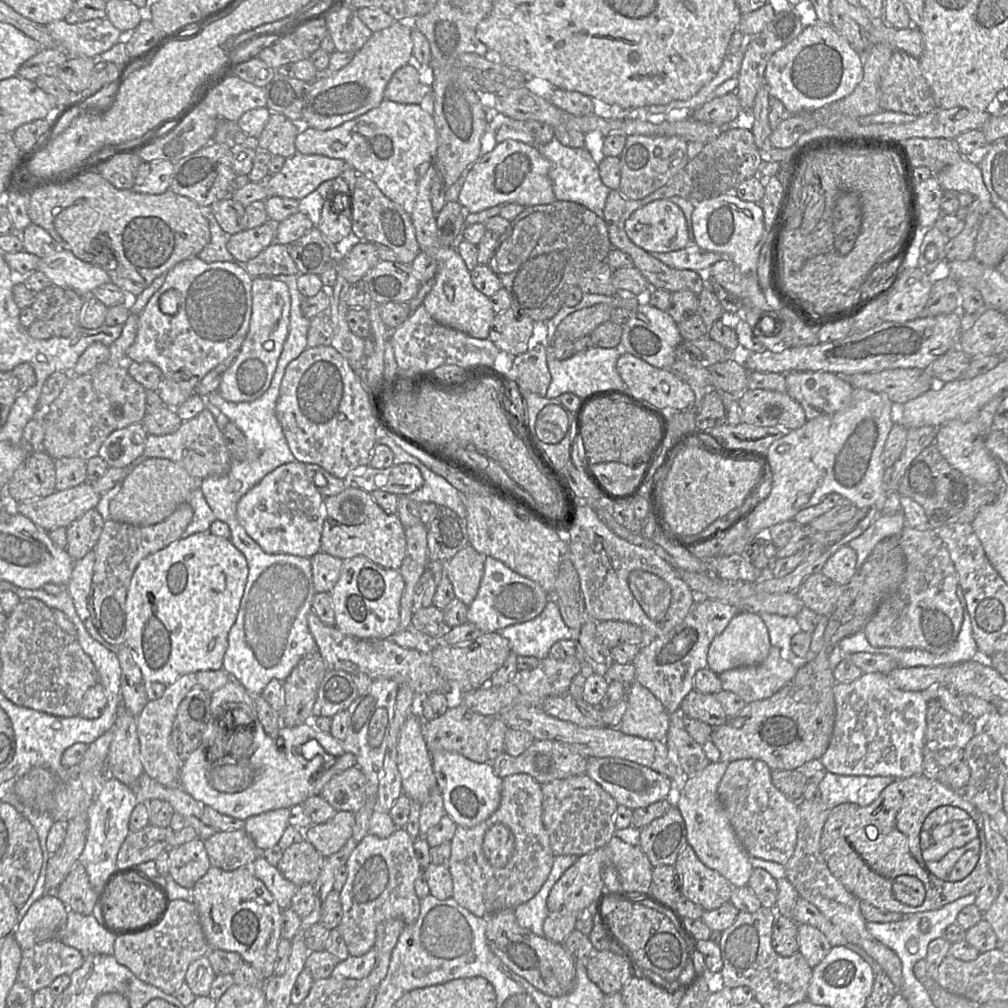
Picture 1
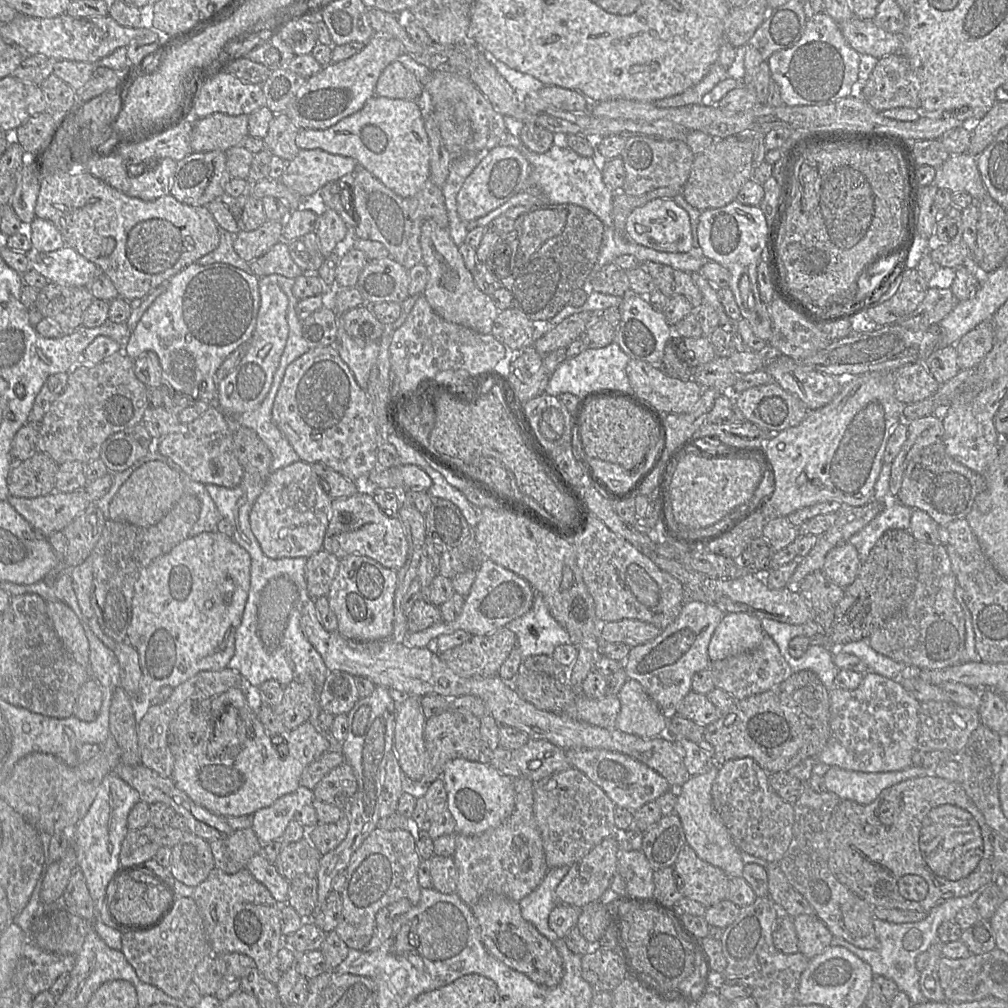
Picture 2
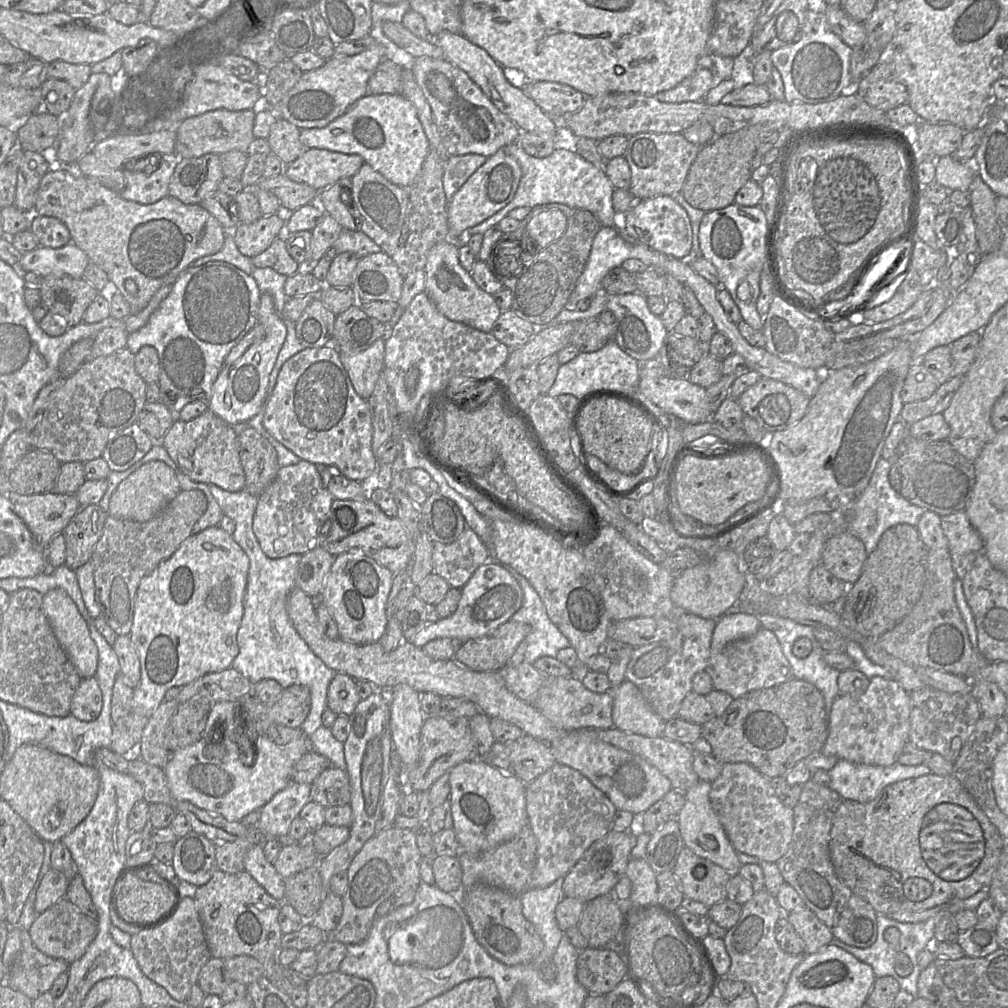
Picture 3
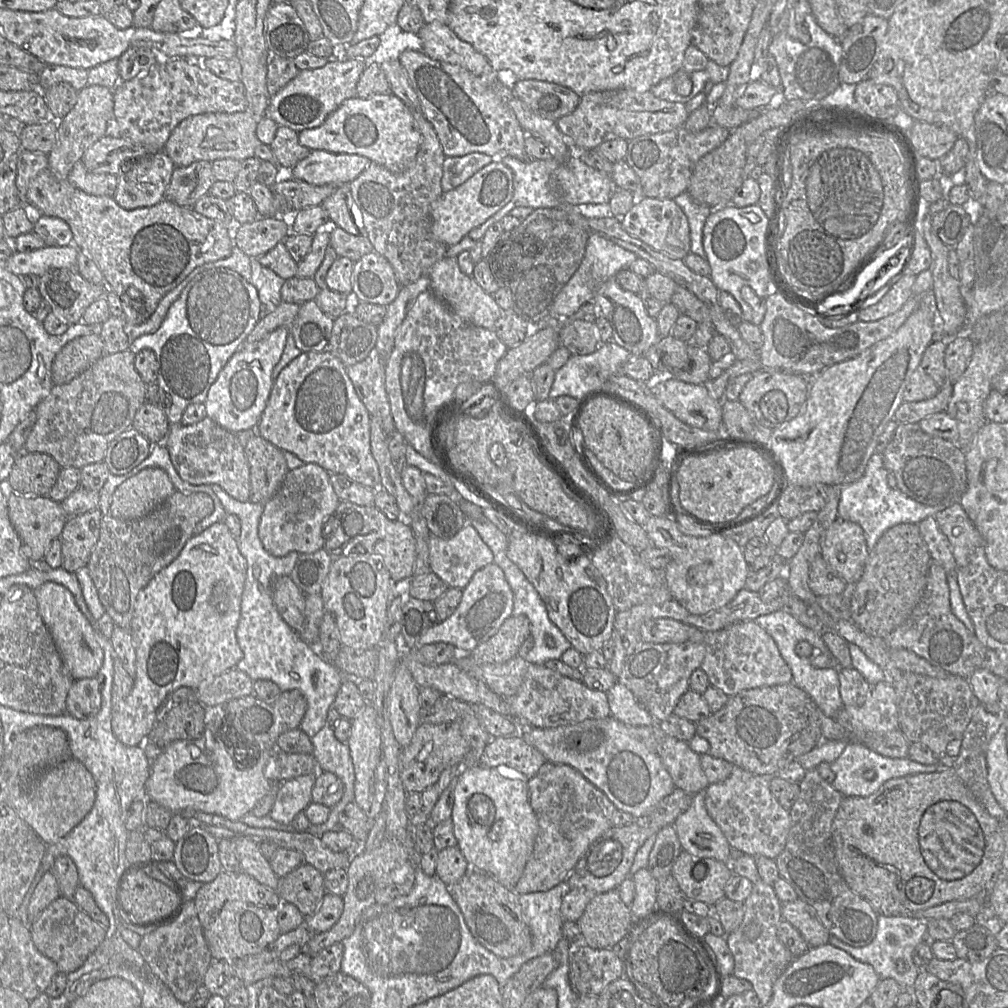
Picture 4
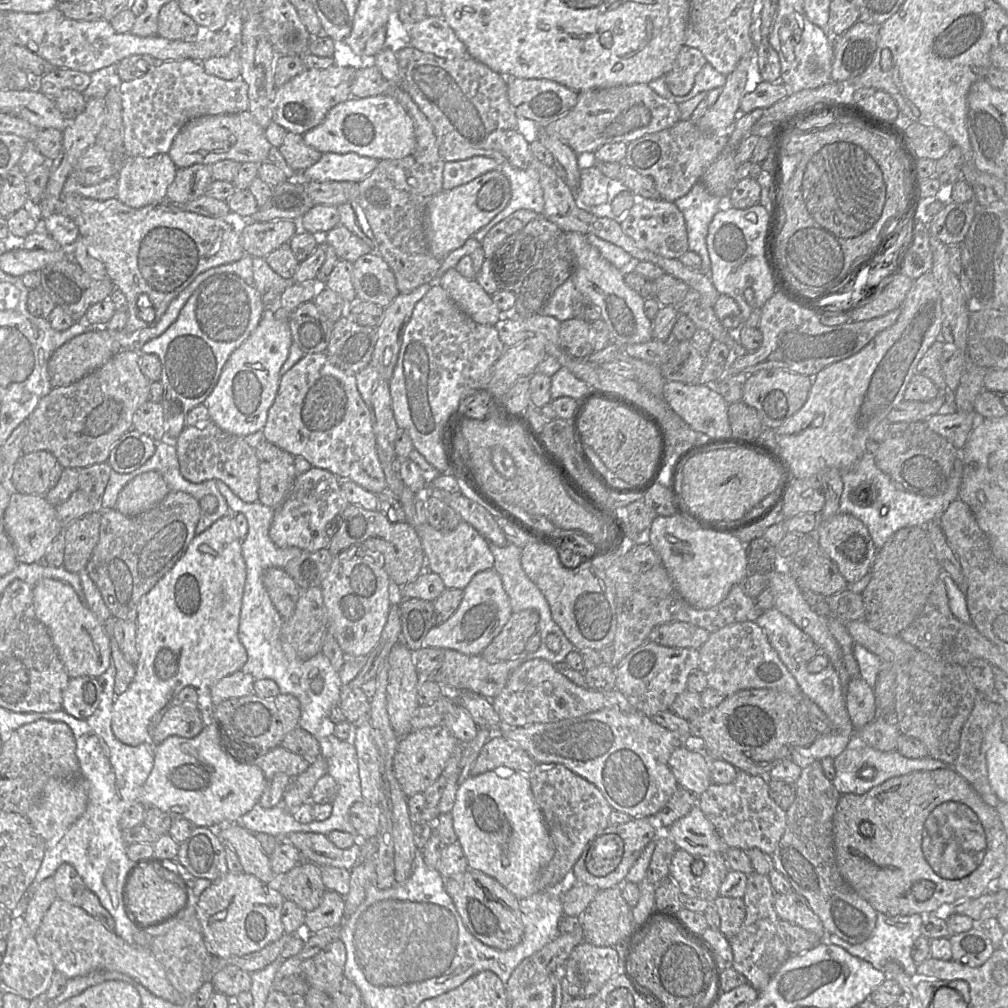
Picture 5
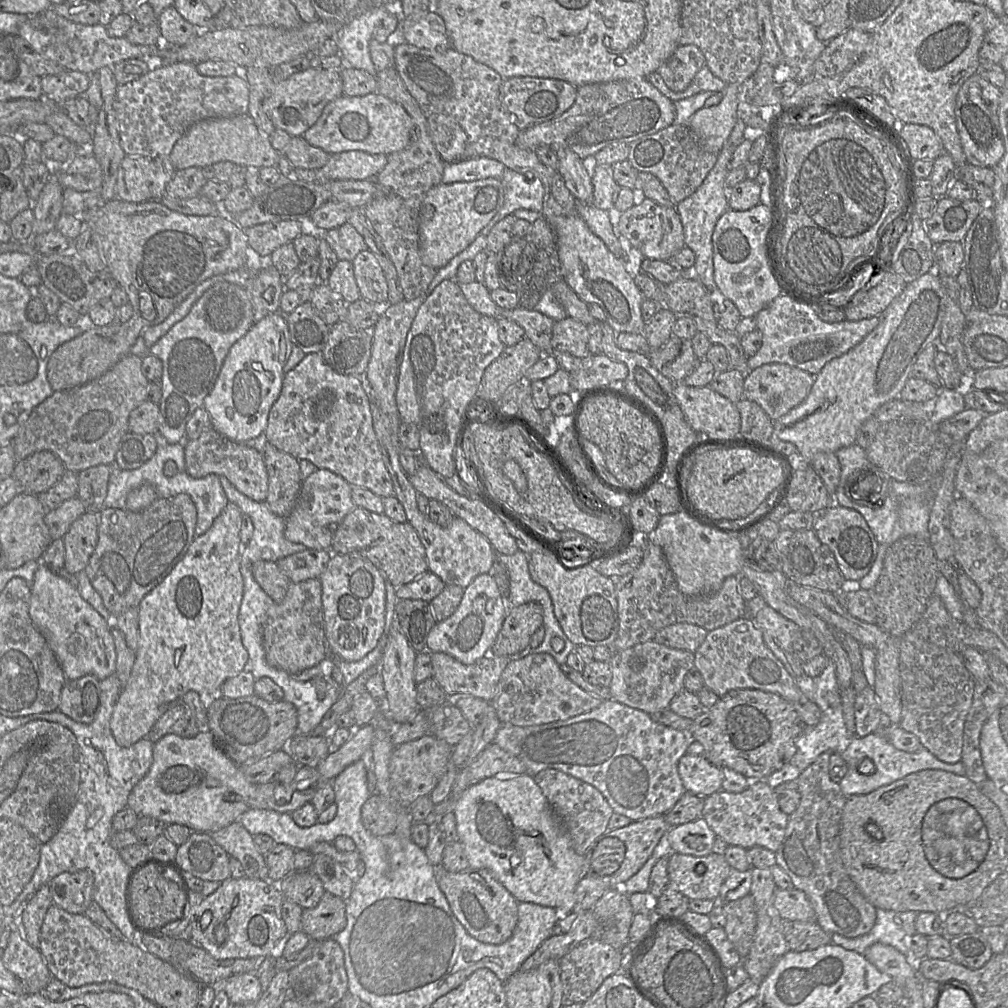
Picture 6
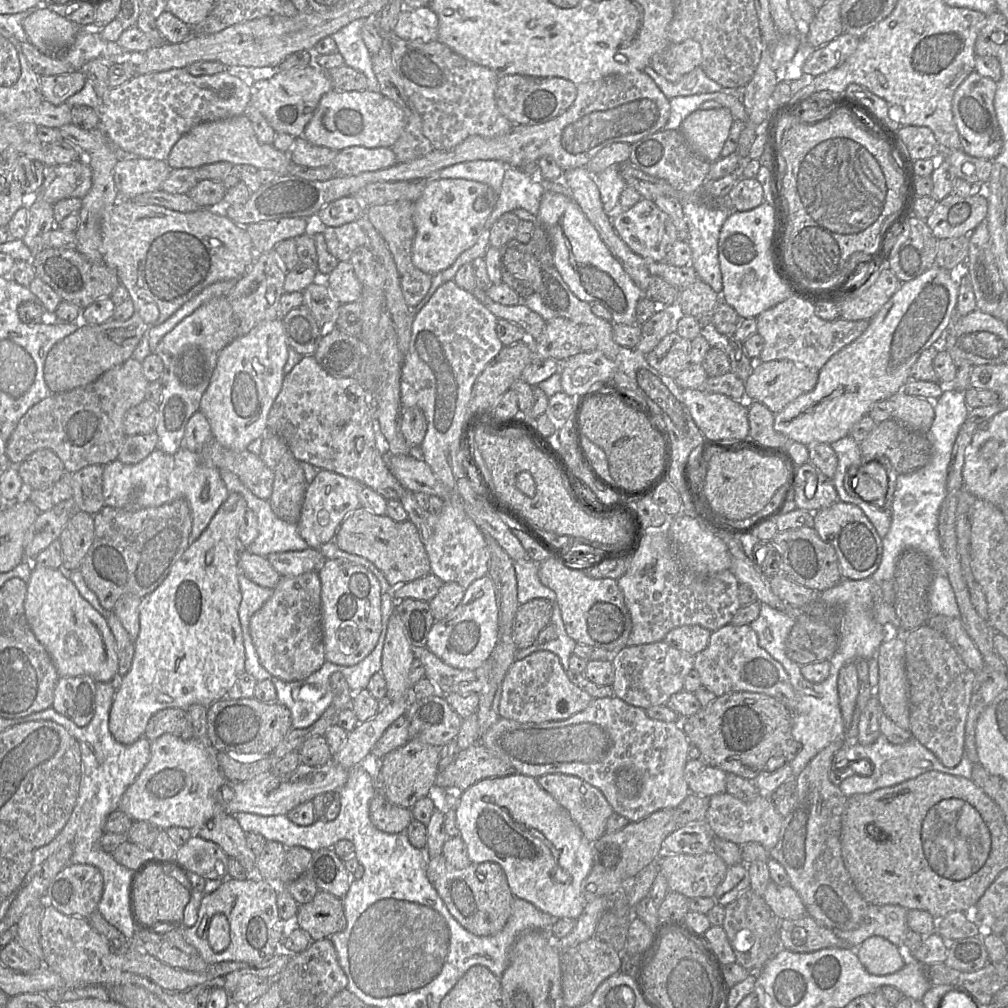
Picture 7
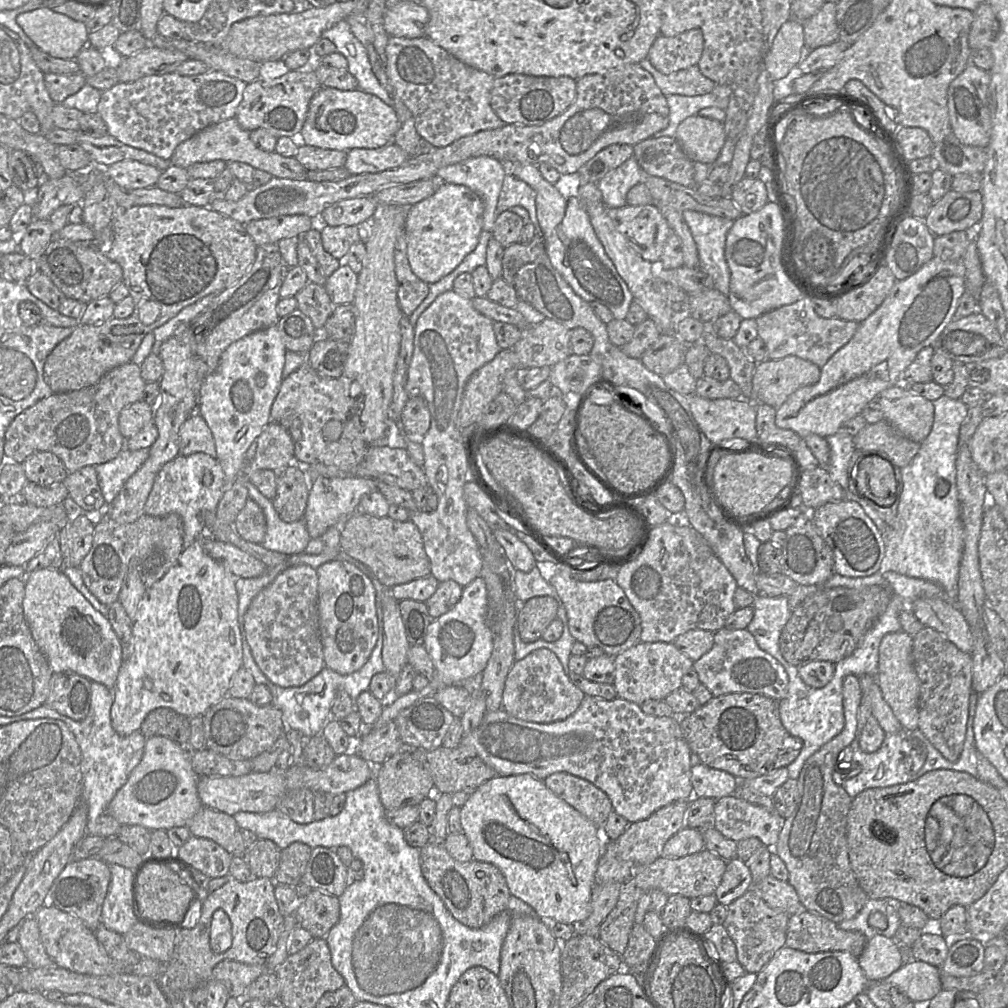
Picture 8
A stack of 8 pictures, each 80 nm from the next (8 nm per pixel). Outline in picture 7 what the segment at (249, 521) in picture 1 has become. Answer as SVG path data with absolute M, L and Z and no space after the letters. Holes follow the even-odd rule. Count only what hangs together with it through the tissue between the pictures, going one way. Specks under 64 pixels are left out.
M323 469L306 487L305 498L297 527L310 548L320 548L334 540L346 516L360 507L358 495L364 486L358 481Z

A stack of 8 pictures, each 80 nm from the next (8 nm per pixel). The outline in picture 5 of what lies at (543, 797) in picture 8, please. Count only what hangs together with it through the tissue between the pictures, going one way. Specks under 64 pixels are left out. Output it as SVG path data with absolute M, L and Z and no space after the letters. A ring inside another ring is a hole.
M508 767L470 776L457 790L451 815L454 831L467 858L469 869L479 870L493 877L518 900L544 890L540 889L540 872L552 859L555 847L543 814L534 799L528 776Z

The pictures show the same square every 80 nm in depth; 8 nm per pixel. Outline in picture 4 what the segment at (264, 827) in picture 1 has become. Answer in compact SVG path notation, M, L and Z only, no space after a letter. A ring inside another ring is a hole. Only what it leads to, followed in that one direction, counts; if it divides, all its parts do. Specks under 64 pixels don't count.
M317 773L301 775L279 784L269 816L285 826L290 826L296 814L312 802L312 788Z

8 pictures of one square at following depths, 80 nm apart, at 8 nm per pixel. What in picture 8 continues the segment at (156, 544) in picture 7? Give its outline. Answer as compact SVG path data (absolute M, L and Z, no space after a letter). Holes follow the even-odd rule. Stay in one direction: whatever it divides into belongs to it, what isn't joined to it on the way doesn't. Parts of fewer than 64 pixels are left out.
M105 513L94 518L94 538L88 554L79 569L88 590L105 606L119 599L125 577L131 568L136 568L146 588L159 581L175 564L182 553L183 521L176 514L166 516L141 515L132 523L118 523Z

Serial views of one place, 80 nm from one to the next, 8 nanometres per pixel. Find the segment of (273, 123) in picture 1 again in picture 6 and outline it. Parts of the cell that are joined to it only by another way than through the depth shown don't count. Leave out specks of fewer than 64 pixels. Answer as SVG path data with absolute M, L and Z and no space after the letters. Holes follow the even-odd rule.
M302 135L291 138L284 155L294 166L310 170L325 166L331 154L310 145Z

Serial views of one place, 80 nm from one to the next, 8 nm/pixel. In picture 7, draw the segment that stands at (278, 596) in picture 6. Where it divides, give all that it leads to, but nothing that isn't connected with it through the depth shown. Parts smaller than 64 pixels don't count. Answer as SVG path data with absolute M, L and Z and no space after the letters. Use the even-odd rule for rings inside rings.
M248 550L240 552L239 570L241 574L265 588L274 589L281 579L281 575L265 556L252 554Z

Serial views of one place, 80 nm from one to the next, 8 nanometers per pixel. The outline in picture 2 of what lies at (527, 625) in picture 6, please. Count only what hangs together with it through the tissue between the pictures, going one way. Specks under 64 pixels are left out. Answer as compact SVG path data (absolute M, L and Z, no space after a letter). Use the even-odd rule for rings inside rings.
M504 626L490 634L472 636L440 657L459 676L489 677L498 673L516 643L516 635Z

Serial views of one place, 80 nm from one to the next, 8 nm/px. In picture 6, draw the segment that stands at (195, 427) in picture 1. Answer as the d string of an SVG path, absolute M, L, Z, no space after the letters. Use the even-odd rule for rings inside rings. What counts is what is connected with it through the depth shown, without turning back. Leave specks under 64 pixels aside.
M213 427L203 431L197 438L184 440L187 473L193 478L209 474L226 477L242 494L257 502L265 502L268 493L268 474L262 453L219 433Z

